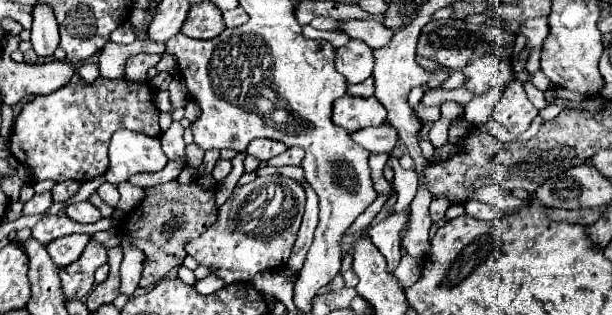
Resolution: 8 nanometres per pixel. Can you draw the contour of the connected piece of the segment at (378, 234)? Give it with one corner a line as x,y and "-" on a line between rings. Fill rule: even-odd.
393,212
391,216
387,216
387,220
369,228
369,236
371,236
373,244
379,248
379,252
387,258
387,272
391,272
391,274
395,272
395,268
401,262
399,230
405,226
405,220
407,220
407,214

